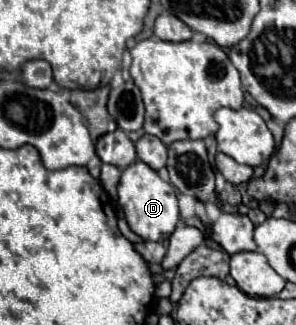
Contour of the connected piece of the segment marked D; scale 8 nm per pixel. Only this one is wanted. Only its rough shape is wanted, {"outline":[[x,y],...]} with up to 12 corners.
{"outline":[[141,160],[121,172],[117,204],[143,240],[179,222],[169,182]]}

